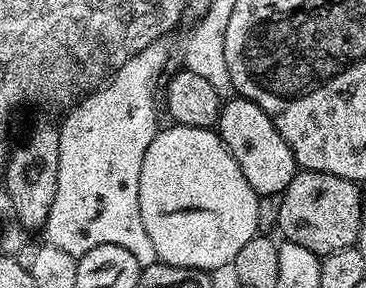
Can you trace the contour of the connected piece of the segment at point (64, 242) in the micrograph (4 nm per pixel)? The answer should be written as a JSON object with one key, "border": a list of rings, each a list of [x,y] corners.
{"border":[[[159,41],[148,45],[148,49],[140,49],[136,57],[124,61],[124,65],[114,72],[105,83],[96,91],[91,91],[89,95],[83,95],[73,107],[65,112],[66,120],[63,118],[60,123],[60,155],[59,155],[59,176],[56,182],[56,197],[52,200],[52,207],[48,210],[44,233],[45,242],[51,247],[64,249],[64,253],[72,253],[75,257],[88,253],[88,249],[96,249],[96,245],[120,245],[120,249],[128,249],[132,257],[136,257],[139,268],[151,267],[153,263],[159,262],[156,249],[152,246],[152,241],[148,237],[148,229],[144,229],[144,217],[140,217],[140,169],[144,165],[144,153],[148,153],[148,145],[157,137],[160,130],[158,124],[158,111],[160,115],[160,105],[154,101],[154,89],[159,88],[160,80],[163,78],[162,70],[166,67],[166,62],[170,59],[170,51]]]}

